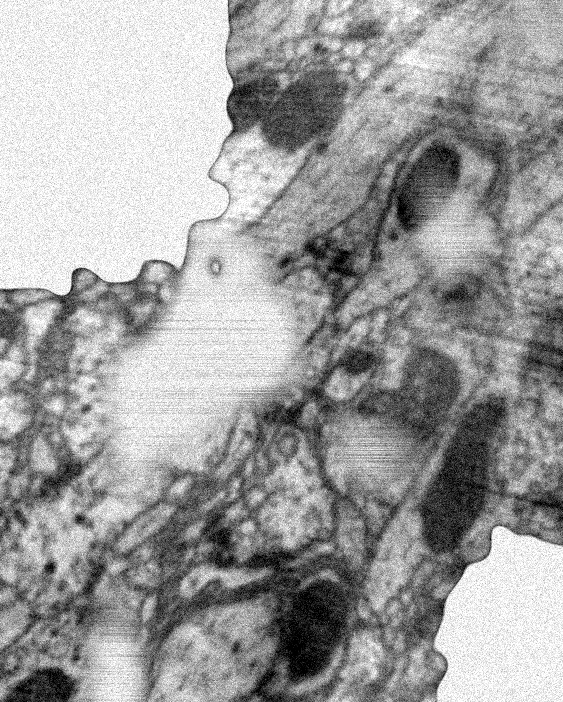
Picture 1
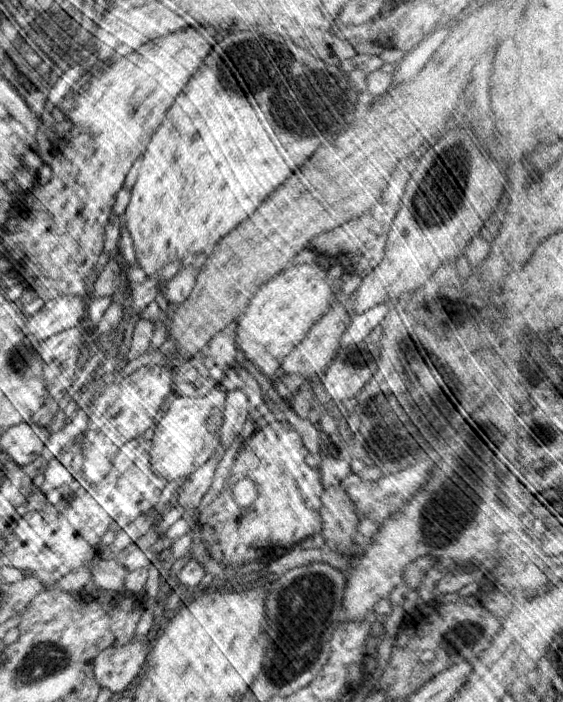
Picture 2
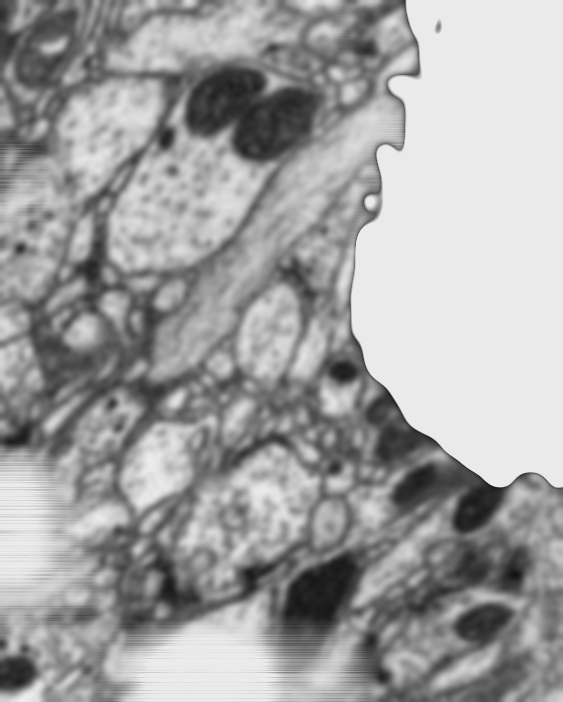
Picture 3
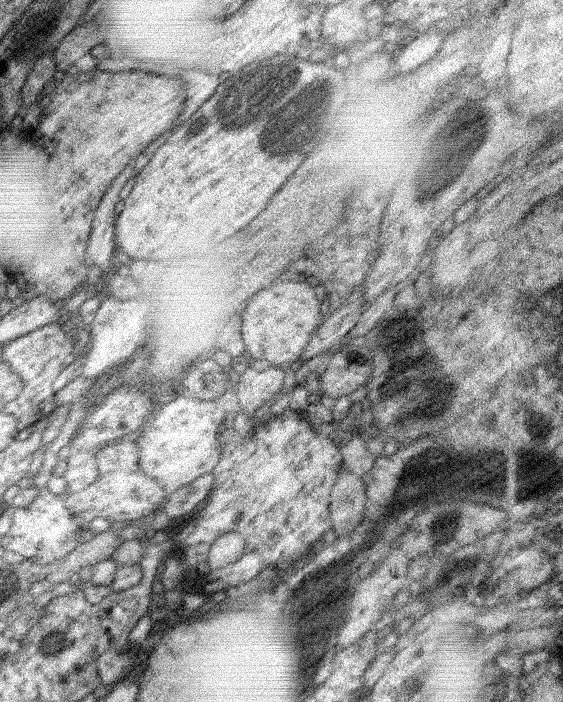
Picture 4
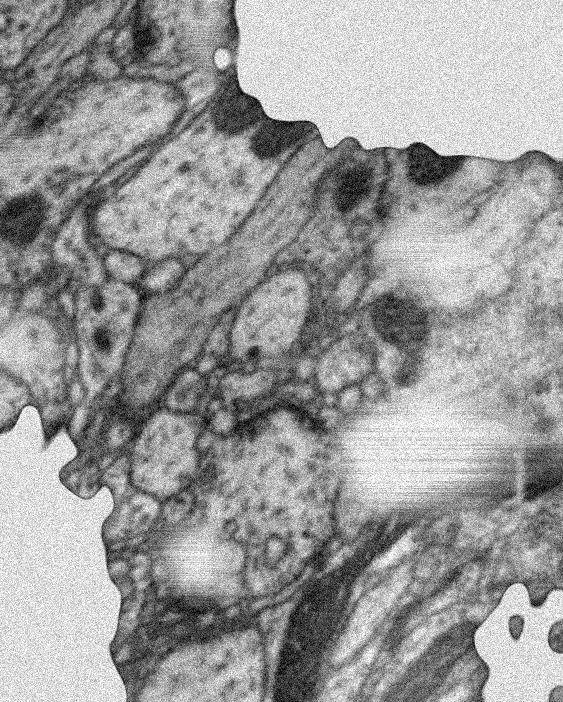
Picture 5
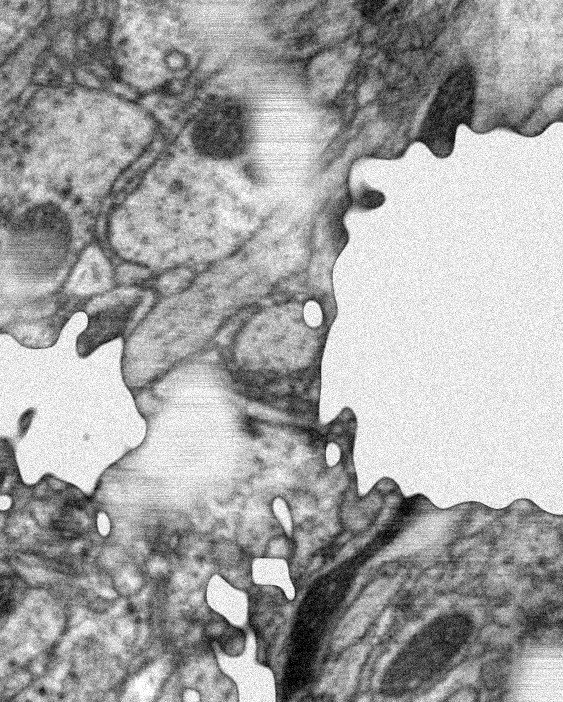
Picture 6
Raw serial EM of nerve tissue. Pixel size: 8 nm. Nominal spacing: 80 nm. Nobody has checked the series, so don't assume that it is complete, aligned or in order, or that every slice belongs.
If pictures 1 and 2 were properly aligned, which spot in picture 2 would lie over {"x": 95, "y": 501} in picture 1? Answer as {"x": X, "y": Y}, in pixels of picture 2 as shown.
{"x": 103, "y": 504}

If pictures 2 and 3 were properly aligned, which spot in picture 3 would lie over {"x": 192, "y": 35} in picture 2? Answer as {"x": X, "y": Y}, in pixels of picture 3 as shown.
{"x": 167, "y": 77}

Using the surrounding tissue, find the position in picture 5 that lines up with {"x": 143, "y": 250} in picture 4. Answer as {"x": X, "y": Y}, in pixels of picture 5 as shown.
{"x": 128, "y": 241}

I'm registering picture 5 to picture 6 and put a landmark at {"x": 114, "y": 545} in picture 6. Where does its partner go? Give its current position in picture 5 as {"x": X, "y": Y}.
{"x": 112, "y": 560}

